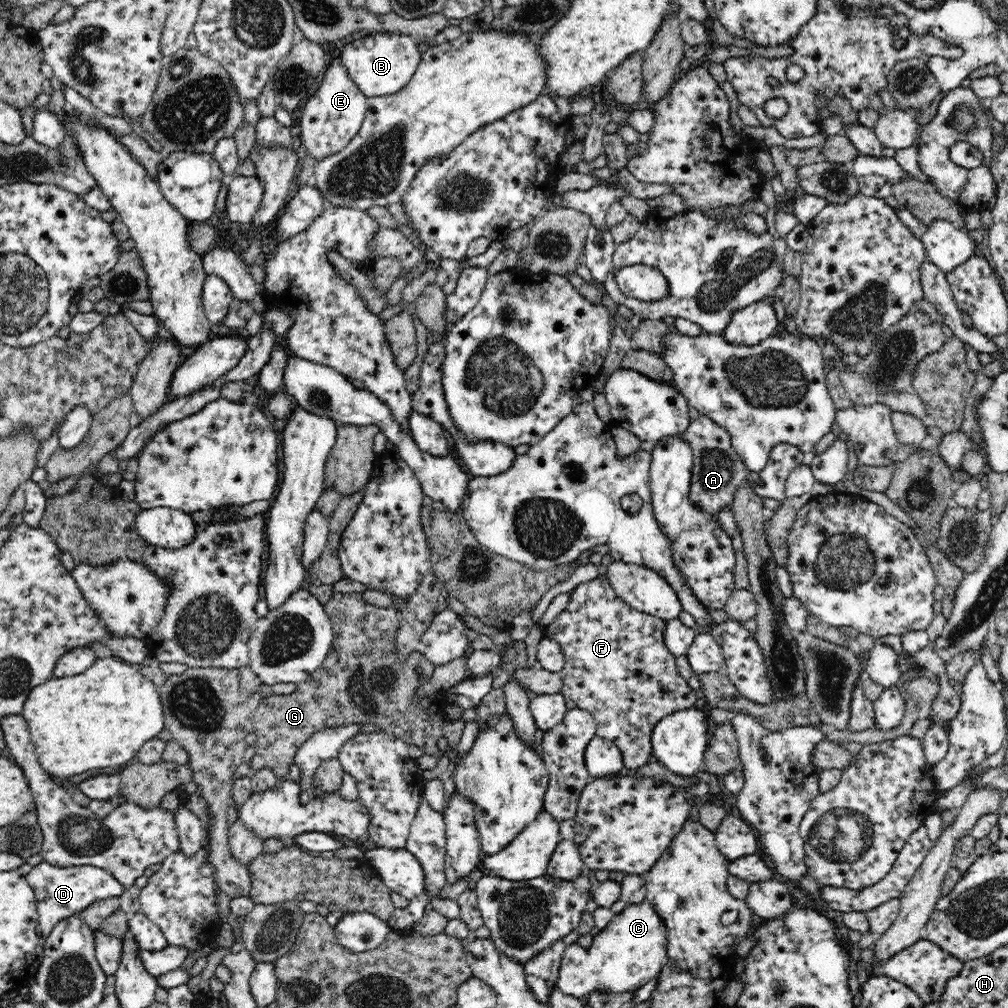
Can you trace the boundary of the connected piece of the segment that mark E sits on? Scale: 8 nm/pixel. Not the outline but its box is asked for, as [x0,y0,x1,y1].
[297,57,368,161]

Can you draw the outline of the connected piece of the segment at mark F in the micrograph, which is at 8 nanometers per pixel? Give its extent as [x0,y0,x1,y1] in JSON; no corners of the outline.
[544,574,698,769]

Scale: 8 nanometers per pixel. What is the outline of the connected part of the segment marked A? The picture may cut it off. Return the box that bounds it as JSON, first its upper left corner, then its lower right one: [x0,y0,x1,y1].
[680,414,749,519]

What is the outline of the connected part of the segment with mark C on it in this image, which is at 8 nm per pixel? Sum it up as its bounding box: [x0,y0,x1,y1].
[556,900,666,999]

